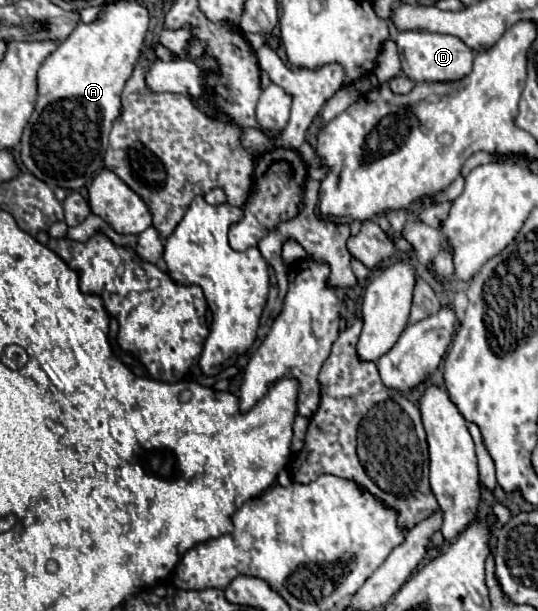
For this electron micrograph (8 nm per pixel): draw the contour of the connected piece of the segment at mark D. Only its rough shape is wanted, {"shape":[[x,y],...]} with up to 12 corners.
{"shape":[[399,32],[403,74],[415,82],[469,76],[473,50],[455,36]]}

